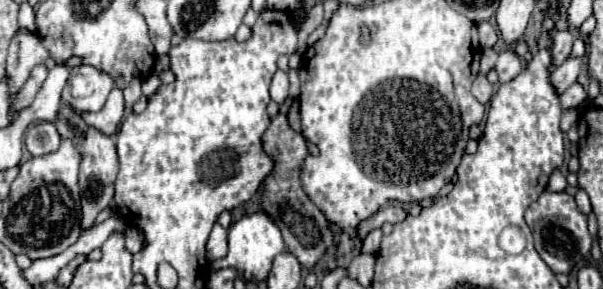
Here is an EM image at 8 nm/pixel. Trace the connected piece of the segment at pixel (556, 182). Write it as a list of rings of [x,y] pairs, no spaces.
[[[553,171],[547,189],[549,189],[549,191],[555,191],[555,193],[561,193],[565,187],[567,187],[567,181],[565,181],[565,177],[561,175],[561,171]]]

